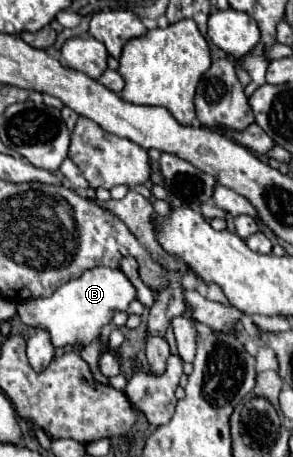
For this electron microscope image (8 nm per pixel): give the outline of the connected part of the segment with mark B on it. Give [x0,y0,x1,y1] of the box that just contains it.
[18,267,136,347]

